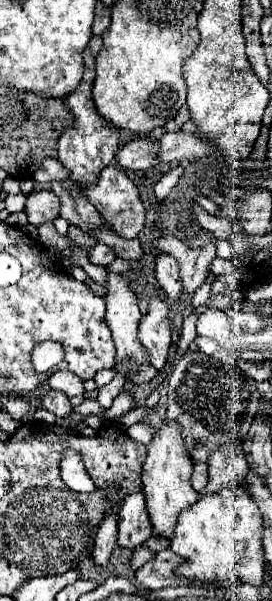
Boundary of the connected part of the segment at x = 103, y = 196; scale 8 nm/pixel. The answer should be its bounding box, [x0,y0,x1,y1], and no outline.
[85,167,145,239]

